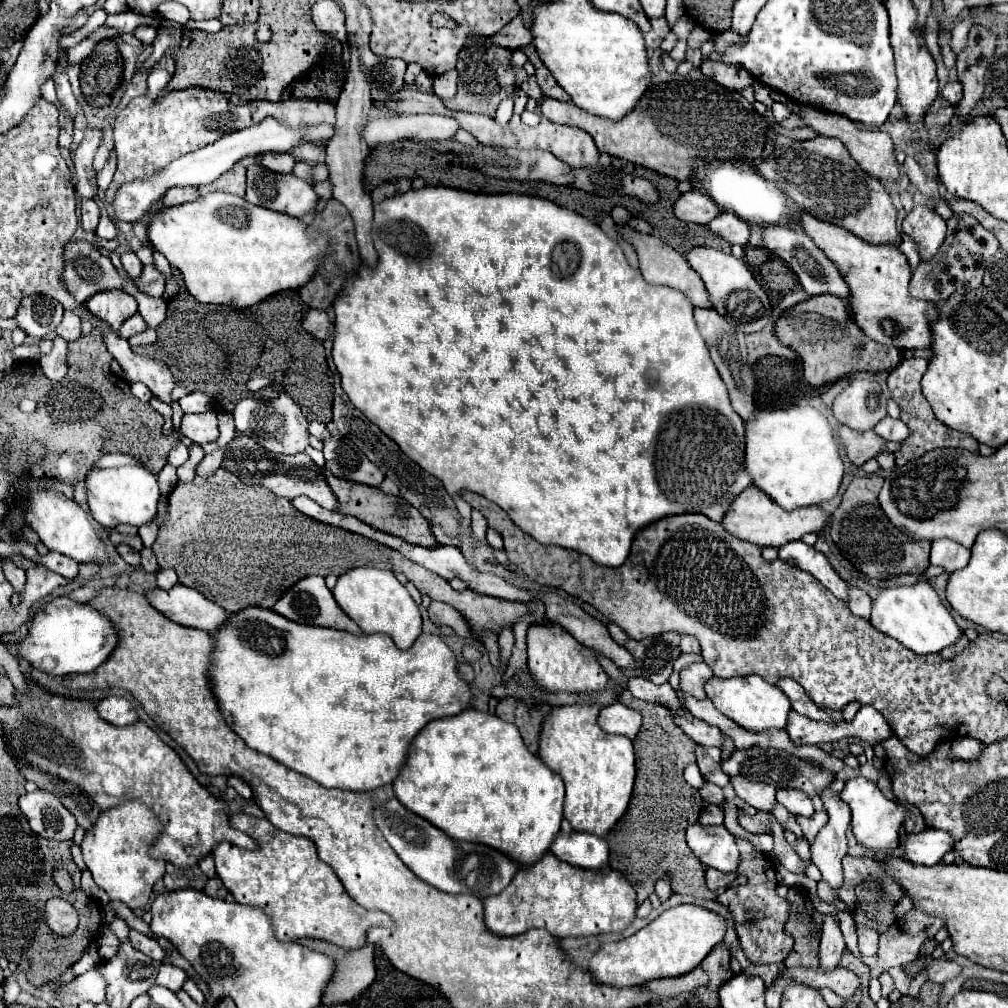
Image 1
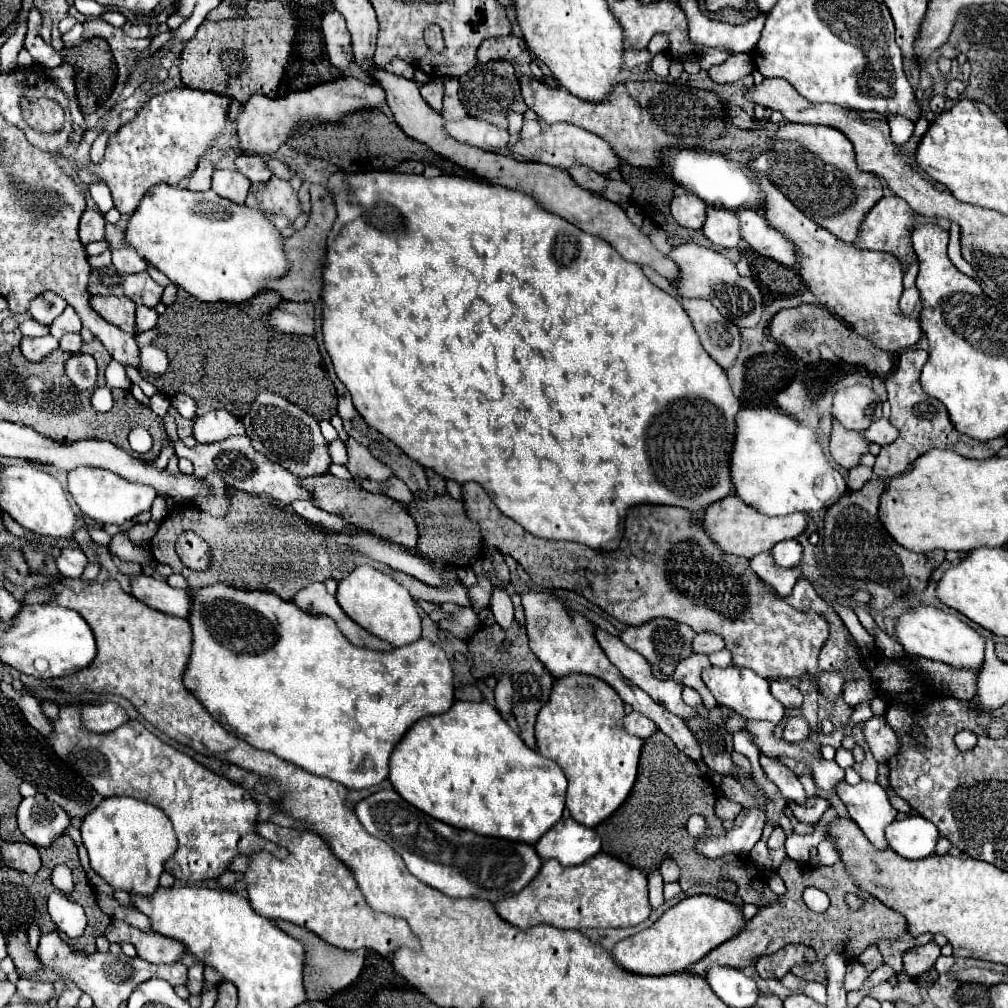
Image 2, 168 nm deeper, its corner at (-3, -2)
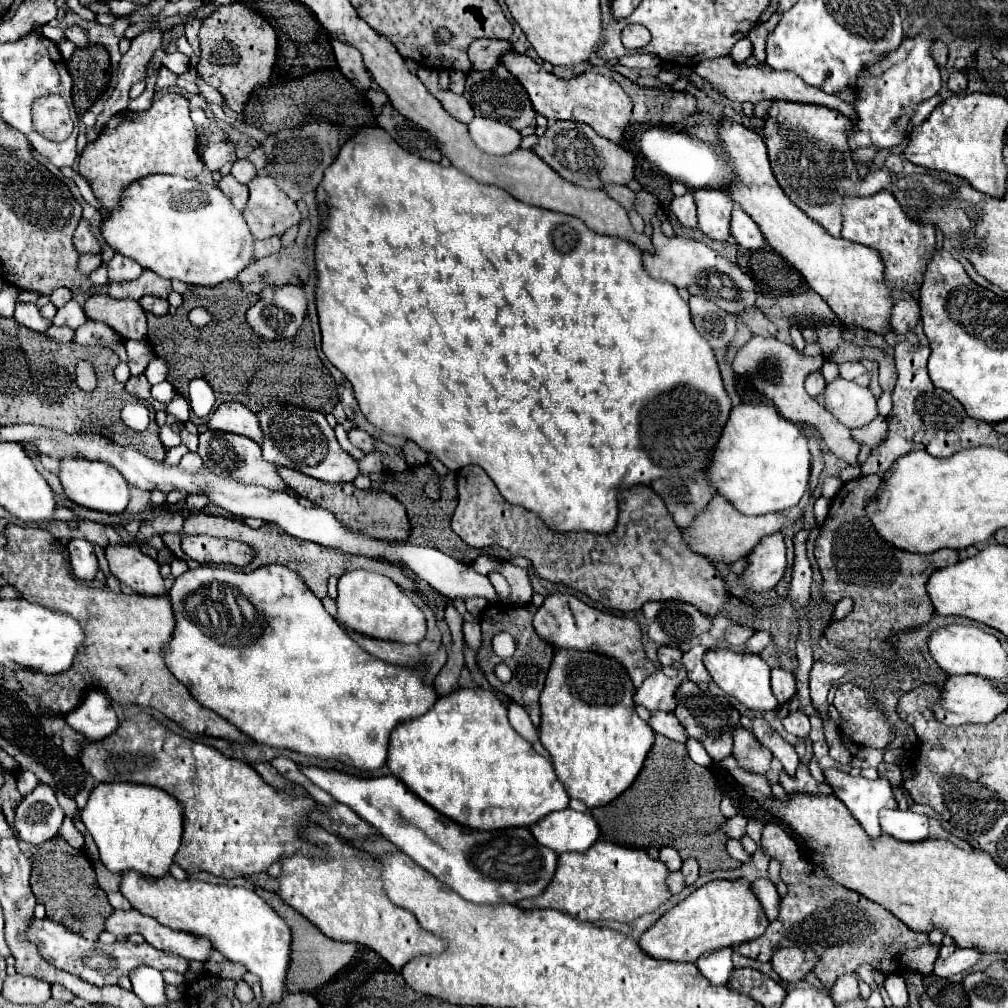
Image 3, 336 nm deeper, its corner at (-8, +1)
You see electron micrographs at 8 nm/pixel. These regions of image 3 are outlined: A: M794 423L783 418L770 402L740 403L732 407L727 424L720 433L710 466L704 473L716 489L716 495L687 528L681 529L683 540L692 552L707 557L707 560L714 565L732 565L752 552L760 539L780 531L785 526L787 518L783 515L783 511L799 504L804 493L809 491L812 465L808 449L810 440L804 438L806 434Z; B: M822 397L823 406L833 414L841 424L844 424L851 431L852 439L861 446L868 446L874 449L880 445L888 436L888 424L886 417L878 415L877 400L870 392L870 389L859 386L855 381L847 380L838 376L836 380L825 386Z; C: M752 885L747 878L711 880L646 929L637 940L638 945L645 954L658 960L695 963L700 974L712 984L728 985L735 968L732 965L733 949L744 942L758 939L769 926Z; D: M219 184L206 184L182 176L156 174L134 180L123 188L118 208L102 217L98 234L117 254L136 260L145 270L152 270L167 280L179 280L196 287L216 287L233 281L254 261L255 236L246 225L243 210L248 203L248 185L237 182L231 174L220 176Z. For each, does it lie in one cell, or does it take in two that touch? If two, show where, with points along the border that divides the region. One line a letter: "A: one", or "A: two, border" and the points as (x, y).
A: two, border (716, 495), (721, 495), (740, 512), (748, 515), (769, 512), (782, 513)
B: two, border (877, 414), (862, 427), (850, 430)
C: two, border (733, 948), (726, 946), (706, 951), (695, 962)
D: two, border (218, 185), (217, 187), (227, 198), (242, 211)

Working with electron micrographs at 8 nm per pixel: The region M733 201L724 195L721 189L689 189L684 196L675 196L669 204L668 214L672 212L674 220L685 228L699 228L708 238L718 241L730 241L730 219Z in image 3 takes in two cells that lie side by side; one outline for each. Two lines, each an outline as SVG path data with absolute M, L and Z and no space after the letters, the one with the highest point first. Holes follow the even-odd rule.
M689 189L697 207L697 228L708 238L730 241L730 219L733 201L721 189Z
M690 191L684 196L675 196L669 204L668 214L674 214L672 218L685 228L697 228L697 207L695 198Z

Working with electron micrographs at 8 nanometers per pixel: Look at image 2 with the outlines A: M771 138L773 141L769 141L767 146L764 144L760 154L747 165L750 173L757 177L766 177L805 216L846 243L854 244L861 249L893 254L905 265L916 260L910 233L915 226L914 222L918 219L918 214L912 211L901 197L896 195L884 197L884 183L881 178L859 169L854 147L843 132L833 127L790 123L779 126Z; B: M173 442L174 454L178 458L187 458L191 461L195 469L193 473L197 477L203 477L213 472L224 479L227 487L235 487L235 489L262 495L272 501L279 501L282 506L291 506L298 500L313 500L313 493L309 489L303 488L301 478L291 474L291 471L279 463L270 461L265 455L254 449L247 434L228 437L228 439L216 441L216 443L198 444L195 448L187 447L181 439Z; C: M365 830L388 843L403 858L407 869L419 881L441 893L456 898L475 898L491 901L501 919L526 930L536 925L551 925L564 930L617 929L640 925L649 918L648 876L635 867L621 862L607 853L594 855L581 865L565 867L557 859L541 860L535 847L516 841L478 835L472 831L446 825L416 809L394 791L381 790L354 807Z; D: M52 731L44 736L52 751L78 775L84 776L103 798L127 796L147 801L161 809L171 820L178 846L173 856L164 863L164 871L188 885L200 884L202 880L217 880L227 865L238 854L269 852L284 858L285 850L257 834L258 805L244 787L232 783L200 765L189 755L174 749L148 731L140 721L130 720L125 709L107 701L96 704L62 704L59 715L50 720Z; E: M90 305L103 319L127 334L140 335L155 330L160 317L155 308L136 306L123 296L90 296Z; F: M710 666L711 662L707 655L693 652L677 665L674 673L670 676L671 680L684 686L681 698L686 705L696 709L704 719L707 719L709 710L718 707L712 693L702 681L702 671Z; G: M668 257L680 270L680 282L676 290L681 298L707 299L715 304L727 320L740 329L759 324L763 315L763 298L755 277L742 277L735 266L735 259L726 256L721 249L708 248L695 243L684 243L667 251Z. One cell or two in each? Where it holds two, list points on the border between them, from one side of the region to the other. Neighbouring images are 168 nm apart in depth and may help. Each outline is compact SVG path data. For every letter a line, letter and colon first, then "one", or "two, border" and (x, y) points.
A: two, border (883, 195), (862, 220), (858, 237), (854, 244)
B: one
C: two, border (543, 860), (537, 872), (522, 889), (500, 898), (494, 904)
D: two, border (82, 704), (81, 721), (90, 732), (109, 732), (129, 720)
E: two, border (136, 306), (134, 320), (134, 333)
F: two, border (684, 686), (692, 688), (700, 696), (702, 704), (708, 710)
G: one

